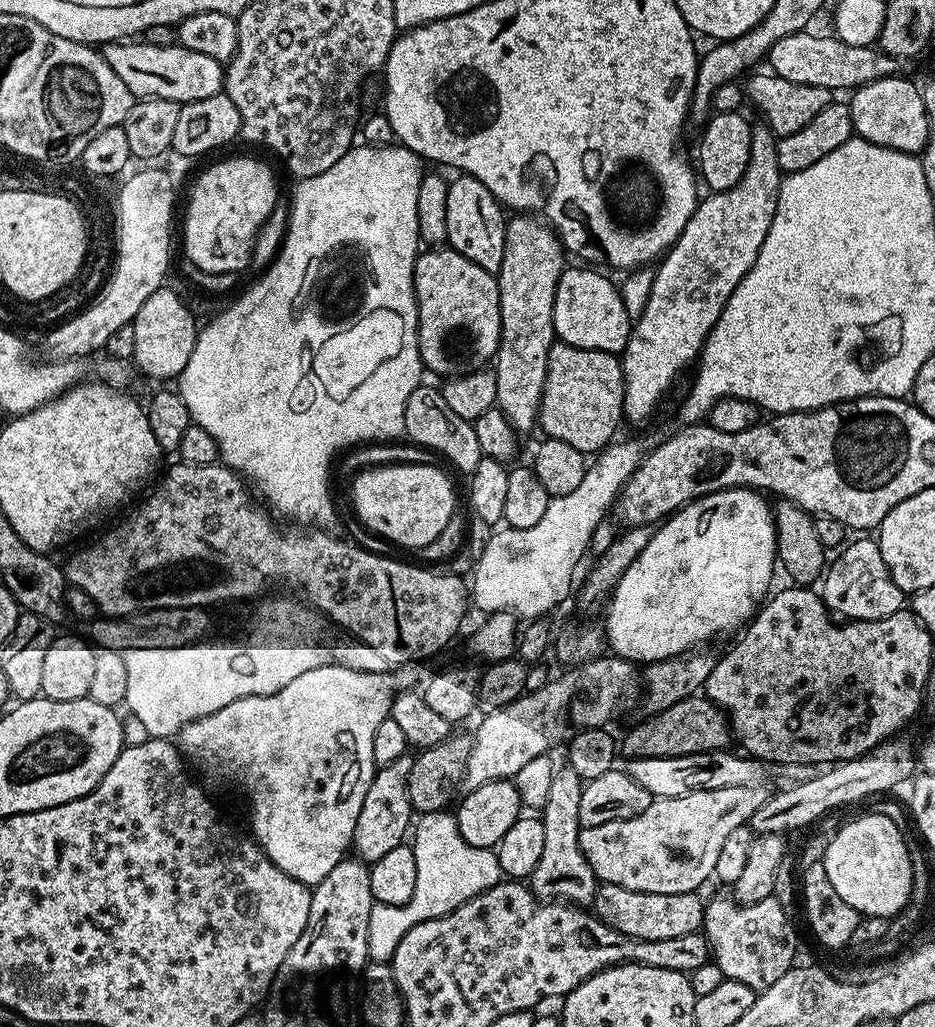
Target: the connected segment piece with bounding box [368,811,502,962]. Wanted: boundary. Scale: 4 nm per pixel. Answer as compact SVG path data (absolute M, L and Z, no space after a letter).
M447 811L429 812L421 815L419 820L415 825L416 840L412 844L414 862L418 862L418 883L414 886L414 898L402 906L373 903L370 910L368 955L376 962L391 961L398 942L402 942L406 932L414 930L418 922L450 914L450 910L462 906L462 902L490 890L502 880L495 851L470 846L470 842L466 842L458 830L455 815Z

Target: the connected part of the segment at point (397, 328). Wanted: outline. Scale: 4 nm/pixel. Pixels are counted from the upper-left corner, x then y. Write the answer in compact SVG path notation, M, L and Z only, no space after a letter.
M353 146L346 155L338 158L338 162L334 162L334 166L330 166L330 170L300 180L290 203L283 244L275 259L263 269L264 277L253 288L246 289L229 308L227 305L212 316L205 323L208 324L205 328L203 325L197 331L194 354L190 354L190 362L186 362L186 370L182 370L178 378L178 391L186 402L186 410L190 410L193 424L202 426L202 430L206 430L206 434L216 440L220 447L219 459L235 472L241 473L245 481L257 480L255 491L258 496L260 491L259 499L264 499L263 503L277 517L285 516L288 522L299 522L321 530L331 529L331 524L336 520L336 508L328 493L328 471L332 468L332 455L351 444L364 444L367 440L396 440L404 436L406 398L410 398L412 391L422 384L412 271L422 248L418 230L418 186L425 175L426 168L420 157L403 146Z

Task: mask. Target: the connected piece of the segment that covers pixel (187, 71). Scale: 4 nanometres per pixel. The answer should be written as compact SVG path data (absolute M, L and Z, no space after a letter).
M113 42L103 45L106 62L122 78L126 90L134 98L166 98L179 104L198 102L198 98L214 98L224 87L225 65L206 54L186 50L180 43L154 46L147 42Z

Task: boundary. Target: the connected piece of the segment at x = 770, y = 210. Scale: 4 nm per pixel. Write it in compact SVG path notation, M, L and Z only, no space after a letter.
M760 122L753 127L750 134L750 162L746 162L746 174L738 178L738 186L730 186L730 190L712 192L705 200L703 197L697 203L694 214L690 214L690 222L686 222L682 234L678 234L671 248L655 265L645 309L642 310L640 318L633 323L632 333L628 336L628 345L624 347L622 356L623 419L627 423L628 420L632 424L642 423L655 410L656 403L667 394L668 387L676 380L676 375L688 363L691 365L699 357L730 294L734 294L738 282L742 282L750 266L754 266L754 258L758 258L758 250L762 250L762 242L766 242L770 222L774 222L774 214L778 210L782 173L776 153L777 139L767 124Z

